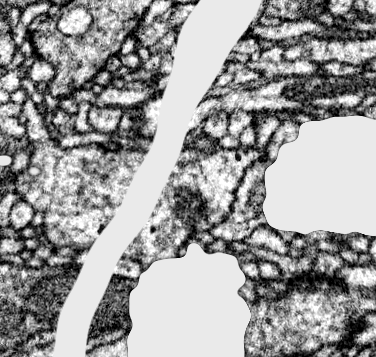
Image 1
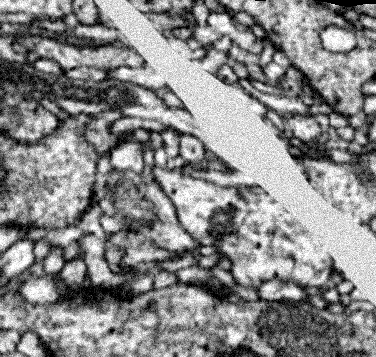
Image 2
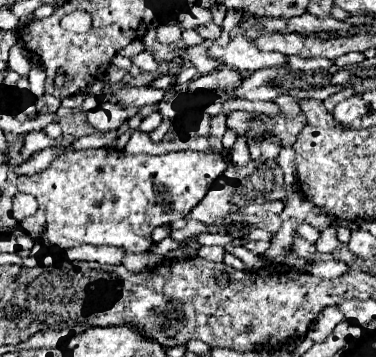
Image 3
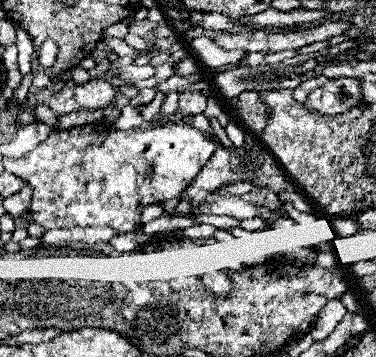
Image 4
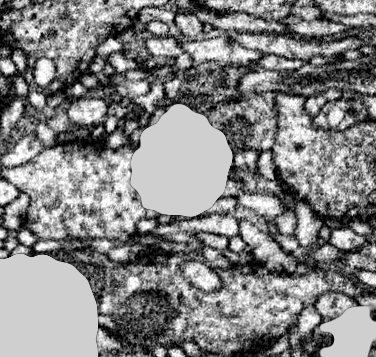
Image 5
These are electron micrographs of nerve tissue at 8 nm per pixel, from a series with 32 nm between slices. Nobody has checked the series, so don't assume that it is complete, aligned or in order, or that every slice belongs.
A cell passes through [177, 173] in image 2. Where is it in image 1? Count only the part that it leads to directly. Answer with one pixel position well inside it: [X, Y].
[92, 197]

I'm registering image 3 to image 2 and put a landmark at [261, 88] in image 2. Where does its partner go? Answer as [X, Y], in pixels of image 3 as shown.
[157, 85]

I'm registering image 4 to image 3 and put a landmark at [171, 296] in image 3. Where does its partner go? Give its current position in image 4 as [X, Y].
[162, 301]

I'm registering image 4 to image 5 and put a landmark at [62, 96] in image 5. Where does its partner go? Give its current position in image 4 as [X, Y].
[67, 79]

